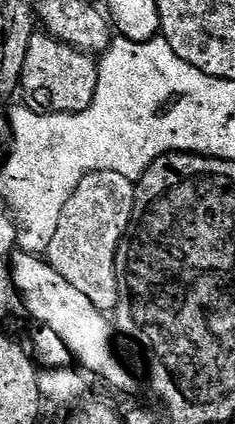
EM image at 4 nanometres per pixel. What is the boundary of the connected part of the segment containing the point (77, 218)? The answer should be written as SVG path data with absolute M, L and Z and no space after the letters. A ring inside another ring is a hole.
M92 172L84 174L74 190L73 196L64 204L60 212L60 220L56 224L56 236L45 247L44 257L68 284L73 284L76 289L96 308L103 312L114 312L118 308L118 281L116 280L116 252L118 245L125 234L132 208L134 207L135 183L129 178L120 176L120 172Z

